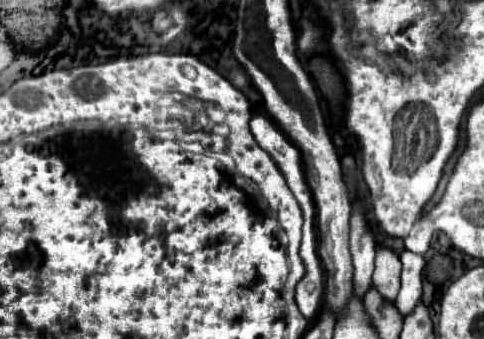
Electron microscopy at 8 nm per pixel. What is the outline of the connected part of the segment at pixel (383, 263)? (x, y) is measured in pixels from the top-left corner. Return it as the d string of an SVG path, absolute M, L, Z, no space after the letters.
M379 245L377 257L375 257L375 273L373 273L373 285L383 293L385 299L395 299L399 293L401 283L401 261L399 255L391 249Z

